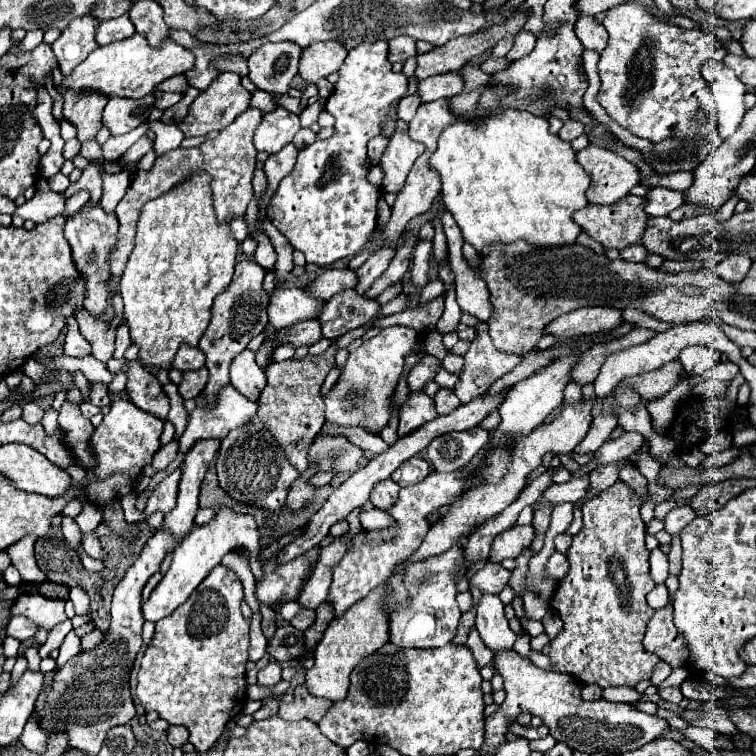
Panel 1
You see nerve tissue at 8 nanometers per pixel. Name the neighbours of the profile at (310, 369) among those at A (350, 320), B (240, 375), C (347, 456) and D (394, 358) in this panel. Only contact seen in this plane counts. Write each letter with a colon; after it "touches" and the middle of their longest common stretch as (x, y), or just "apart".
A: touches (355, 328)
B: touches (263, 387)
C: touches (310, 445)
D: touches (324, 408)

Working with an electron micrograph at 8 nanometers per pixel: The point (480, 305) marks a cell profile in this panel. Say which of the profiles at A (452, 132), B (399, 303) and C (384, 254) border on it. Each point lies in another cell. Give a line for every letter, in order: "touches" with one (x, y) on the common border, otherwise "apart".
A: touches (456, 223)
B: apart
C: apart

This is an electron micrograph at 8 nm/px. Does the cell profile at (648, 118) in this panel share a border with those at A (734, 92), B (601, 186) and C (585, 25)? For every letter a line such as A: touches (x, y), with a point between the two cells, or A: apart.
A: touches (710, 88)
B: apart
C: touches (607, 39)

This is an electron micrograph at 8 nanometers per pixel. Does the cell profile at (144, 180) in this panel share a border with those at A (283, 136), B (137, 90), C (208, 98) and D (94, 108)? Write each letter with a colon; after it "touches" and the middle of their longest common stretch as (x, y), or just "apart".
A: touches (254, 133)
B: apart
C: touches (234, 118)
D: apart

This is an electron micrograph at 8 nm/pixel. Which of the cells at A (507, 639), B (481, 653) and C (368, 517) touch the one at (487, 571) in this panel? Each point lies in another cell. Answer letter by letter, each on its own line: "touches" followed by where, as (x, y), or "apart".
A: touches (491, 592)
B: apart
C: apart

